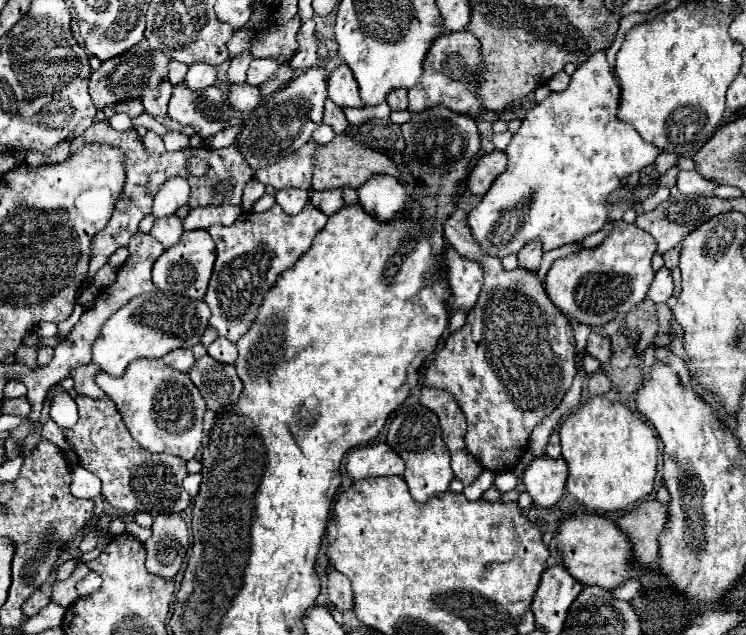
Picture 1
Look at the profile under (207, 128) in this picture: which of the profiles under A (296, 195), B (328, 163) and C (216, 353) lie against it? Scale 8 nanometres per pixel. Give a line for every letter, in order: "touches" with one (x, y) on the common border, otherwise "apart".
A: apart
B: apart
C: apart

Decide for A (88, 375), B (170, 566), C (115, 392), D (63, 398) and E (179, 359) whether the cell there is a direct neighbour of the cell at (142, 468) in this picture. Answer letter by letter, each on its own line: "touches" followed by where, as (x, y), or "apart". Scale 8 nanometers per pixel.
A: touches (91, 397)
B: touches (166, 513)
C: touches (136, 440)
D: touches (77, 414)
E: apart

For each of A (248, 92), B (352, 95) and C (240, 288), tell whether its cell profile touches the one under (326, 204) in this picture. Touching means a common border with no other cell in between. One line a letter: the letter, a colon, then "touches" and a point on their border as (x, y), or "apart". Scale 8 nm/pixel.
A: apart
B: apart
C: touches (318, 209)

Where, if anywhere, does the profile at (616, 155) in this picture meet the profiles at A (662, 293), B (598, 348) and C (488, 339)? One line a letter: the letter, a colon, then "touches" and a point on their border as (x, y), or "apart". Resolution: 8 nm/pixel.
A: apart
B: apart
C: touches (470, 232)

